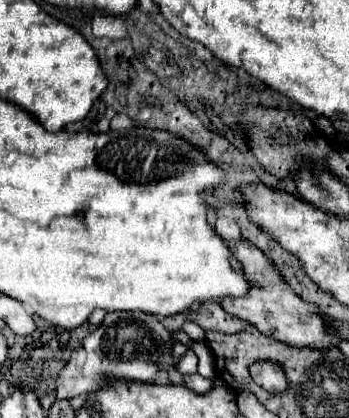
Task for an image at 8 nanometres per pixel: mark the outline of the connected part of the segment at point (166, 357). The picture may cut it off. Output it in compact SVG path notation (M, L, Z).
M118 311L106 313L102 325L84 337L82 345L72 353L70 361L60 373L56 399L72 399L78 395L86 395L98 391L108 381L126 379L126 381L150 381L156 377L156 371L164 369L170 375L174 385L184 385L190 391L204 395L214 387L214 379L194 375L180 375L176 367L172 367L172 339L170 331L158 321L158 317L140 311Z

